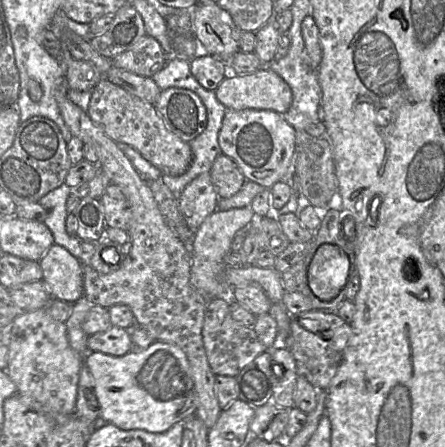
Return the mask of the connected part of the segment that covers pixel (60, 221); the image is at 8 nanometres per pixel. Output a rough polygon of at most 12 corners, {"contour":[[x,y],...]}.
{"contour":[[66,184],[39,200],[54,243],[85,261],[76,236],[66,231]]}

